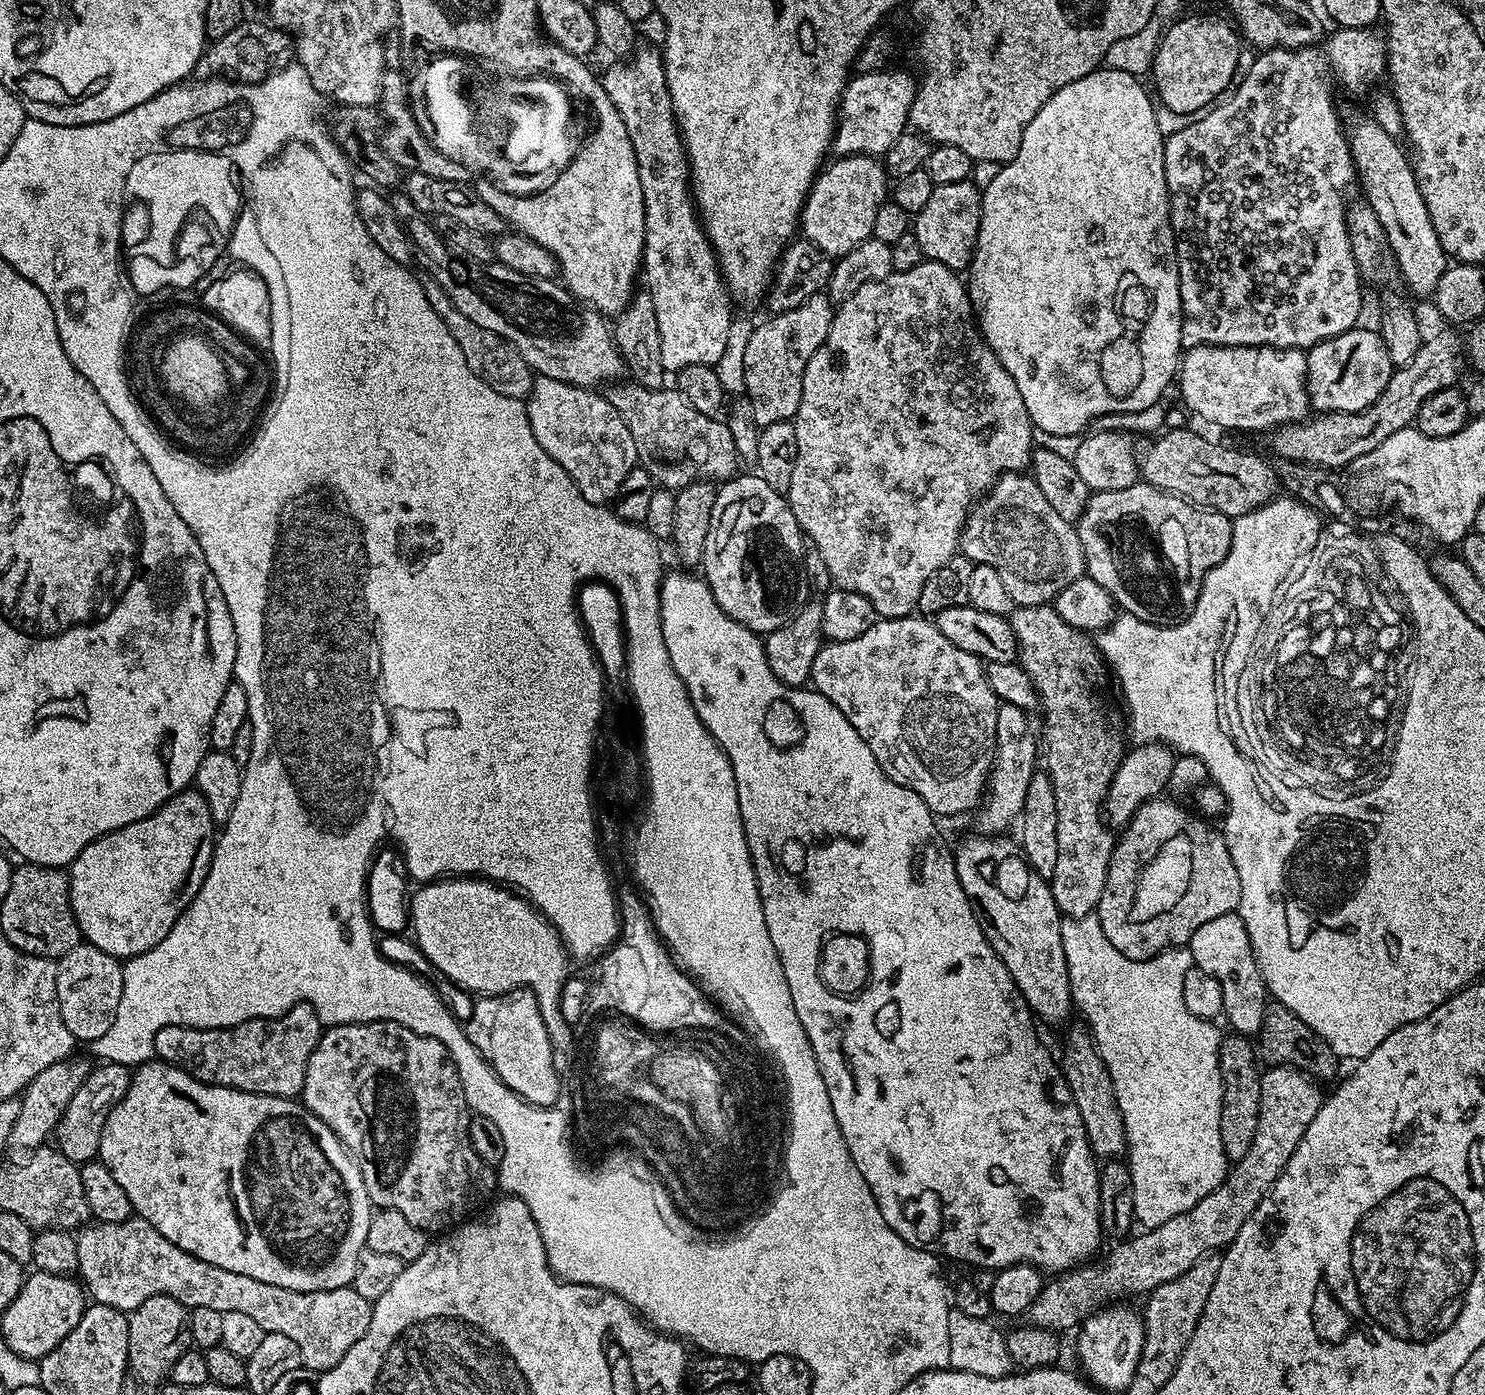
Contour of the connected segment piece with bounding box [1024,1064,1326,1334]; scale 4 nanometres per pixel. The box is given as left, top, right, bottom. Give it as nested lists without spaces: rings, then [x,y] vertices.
[[[1291,1064],[1265,1067],[1260,1073],[1260,1109],[1254,1142],[1250,1142],[1246,1158],[1229,1167],[1218,1190],[1210,1190],[1202,1202],[1190,1206],[1190,1210],[1178,1214],[1178,1218],[1170,1218],[1170,1222],[1162,1222],[1162,1226],[1141,1231],[1141,1236],[1133,1235],[1117,1243],[1120,1245],[1105,1264],[1088,1262],[1053,1275],[1049,1279],[1052,1281],[1041,1287],[1038,1298],[1025,1312],[1025,1321],[1057,1334],[1065,1334],[1071,1328],[1072,1331],[1079,1329],[1101,1308],[1123,1301],[1123,1296],[1131,1292],[1153,1292],[1162,1282],[1186,1274],[1186,1270],[1204,1256],[1227,1248],[1238,1230],[1246,1226],[1250,1214],[1254,1214],[1276,1179],[1284,1173],[1298,1142],[1302,1142],[1302,1134],[1306,1134],[1306,1126],[1314,1122],[1314,1114],[1324,1105],[1326,1096],[1323,1091],[1320,1093],[1319,1087],[1321,1085],[1307,1072]]]

